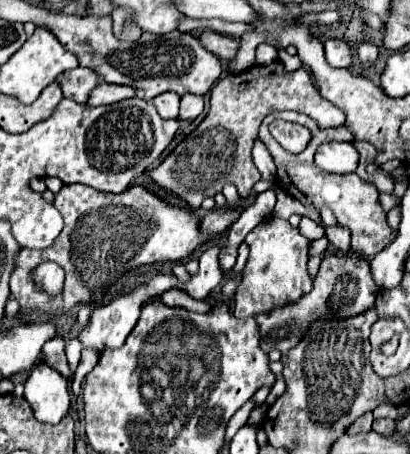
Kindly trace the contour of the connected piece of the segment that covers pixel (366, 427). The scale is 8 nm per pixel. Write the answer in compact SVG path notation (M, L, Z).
M365 413L363 417L359 417L353 425L349 425L347 433L349 435L355 435L355 433L369 433L371 431L371 421L373 421L373 413Z

